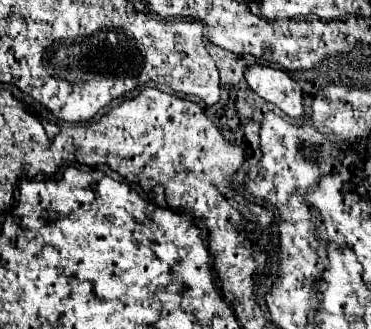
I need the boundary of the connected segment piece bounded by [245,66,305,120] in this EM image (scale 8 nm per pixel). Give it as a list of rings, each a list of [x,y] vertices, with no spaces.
[[[251,66],[245,70],[247,84],[263,100],[275,104],[293,120],[303,120],[303,92],[301,86],[283,70],[269,66]]]

